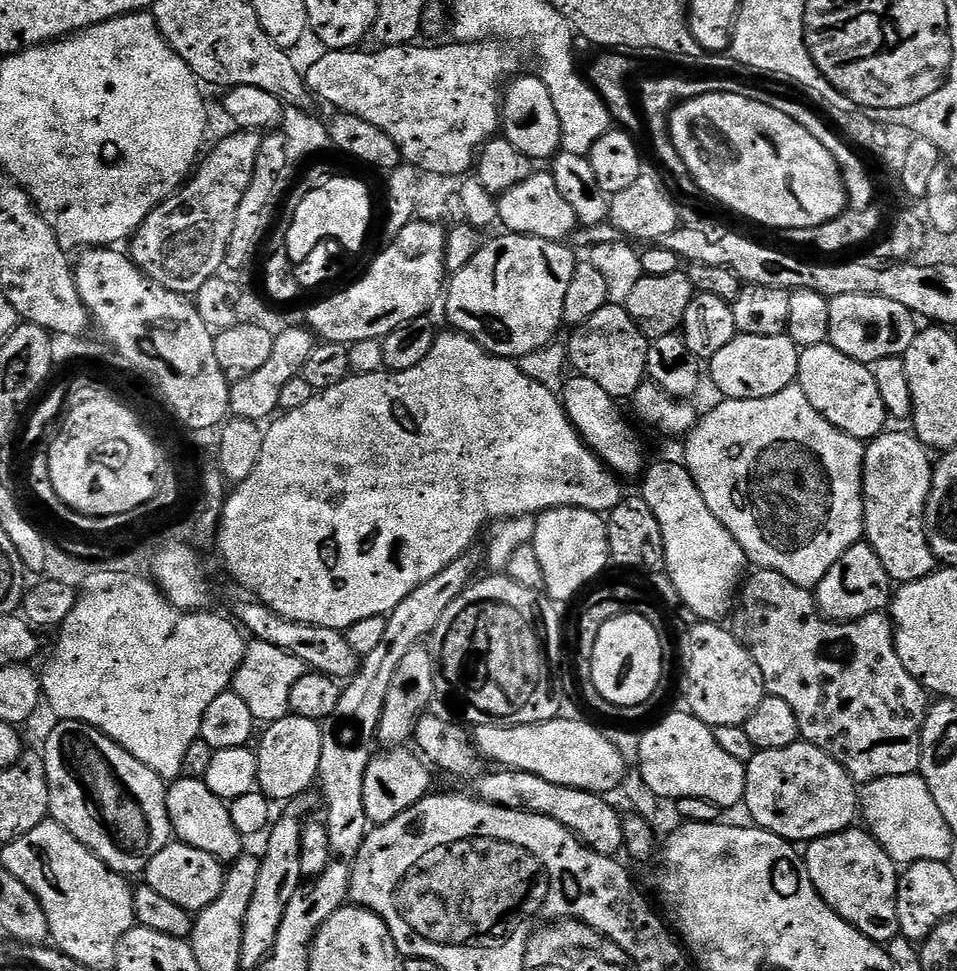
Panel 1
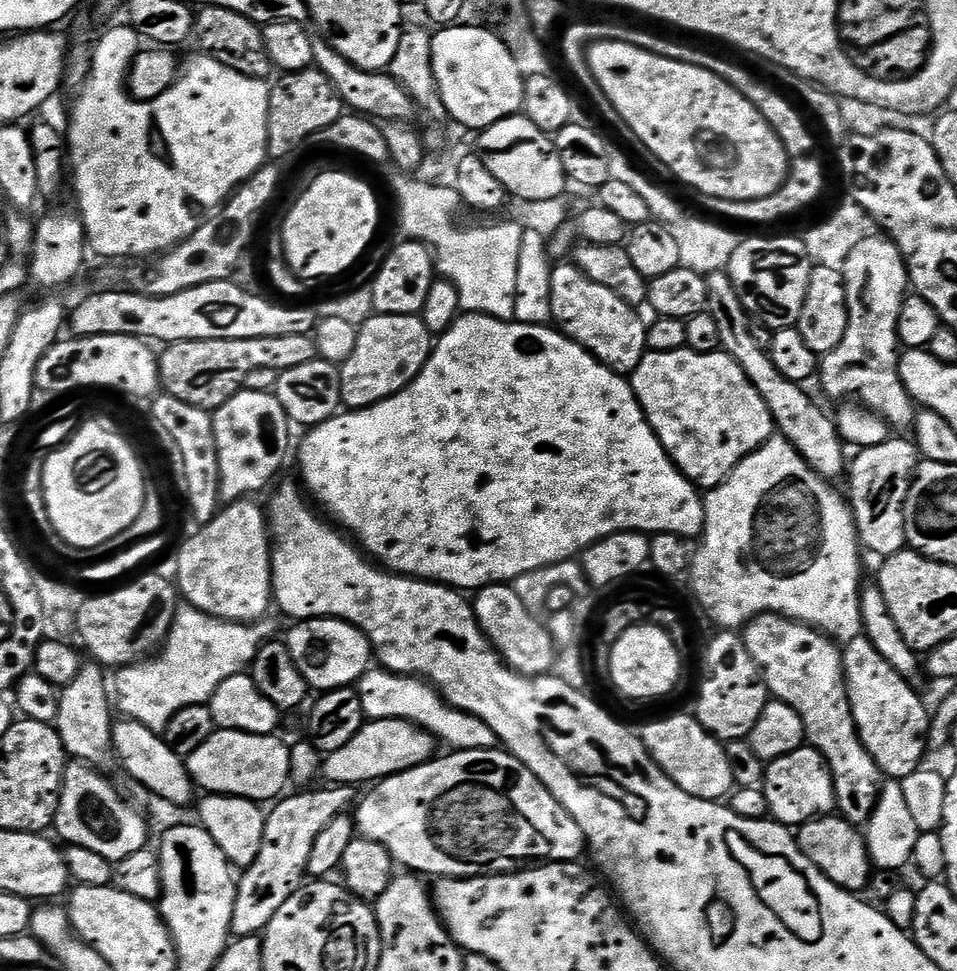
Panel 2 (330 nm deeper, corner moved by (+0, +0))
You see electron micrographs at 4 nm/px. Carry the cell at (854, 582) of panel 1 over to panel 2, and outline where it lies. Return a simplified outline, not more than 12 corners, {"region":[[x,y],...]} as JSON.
{"region":[[765,612],[742,629],[768,691],[798,710],[839,815],[867,825],[882,773],[831,636]]}

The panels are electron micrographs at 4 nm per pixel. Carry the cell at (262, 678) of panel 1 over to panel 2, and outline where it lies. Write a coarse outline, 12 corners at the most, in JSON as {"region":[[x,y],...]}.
{"region":[[376,666],[368,720],[409,720],[457,752],[497,747],[482,718],[431,684]]}

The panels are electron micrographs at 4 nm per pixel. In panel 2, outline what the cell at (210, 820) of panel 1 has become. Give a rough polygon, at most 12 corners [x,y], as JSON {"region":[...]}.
{"region":[[137,720],[112,726],[112,747],[142,787],[191,802],[187,763]]}

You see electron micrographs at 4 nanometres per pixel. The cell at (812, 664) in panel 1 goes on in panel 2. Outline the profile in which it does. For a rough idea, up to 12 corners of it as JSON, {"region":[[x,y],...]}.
{"region":[[863,634],[843,645],[862,746],[893,781],[920,771],[930,708]]}

